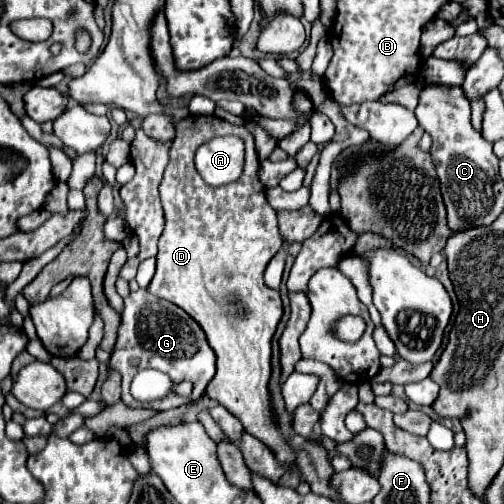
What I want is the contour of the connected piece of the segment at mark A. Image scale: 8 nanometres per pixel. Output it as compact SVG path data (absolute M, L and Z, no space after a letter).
M223 136L205 142L195 156L195 166L209 186L223 186L243 172L243 140Z

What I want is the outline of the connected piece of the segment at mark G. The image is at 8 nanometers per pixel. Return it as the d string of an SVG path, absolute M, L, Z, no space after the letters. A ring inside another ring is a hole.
M137 290L131 292L125 298L125 308L123 308L123 318L119 326L119 336L113 346L111 354L111 368L119 370L123 376L123 402L131 408L153 408L153 410L171 410L179 408L189 402L197 402L201 396L205 396L205 388L215 376L215 352L211 350L203 328L179 306L173 302L155 298L147 290ZM145 368L155 368L159 372L165 372L173 384L179 384L183 380L191 380L195 384L191 396L179 396L175 392L169 392L161 400L153 402L137 402L129 394L129 384L133 376L139 370Z

